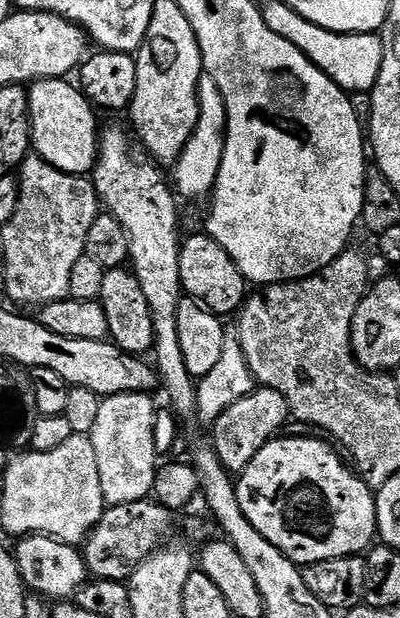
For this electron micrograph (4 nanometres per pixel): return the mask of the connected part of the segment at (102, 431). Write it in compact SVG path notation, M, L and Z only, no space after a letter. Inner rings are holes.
M120 393L100 402L89 441L97 441L95 463L106 506L144 501L153 493L159 454L155 447L155 419L159 412L147 393Z

